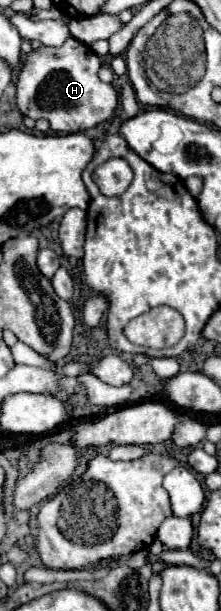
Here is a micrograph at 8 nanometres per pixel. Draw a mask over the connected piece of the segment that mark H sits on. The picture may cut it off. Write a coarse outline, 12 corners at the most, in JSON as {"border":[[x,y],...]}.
{"border":[[75,38],[41,46],[19,72],[17,106],[57,134],[117,108],[97,54]]}

